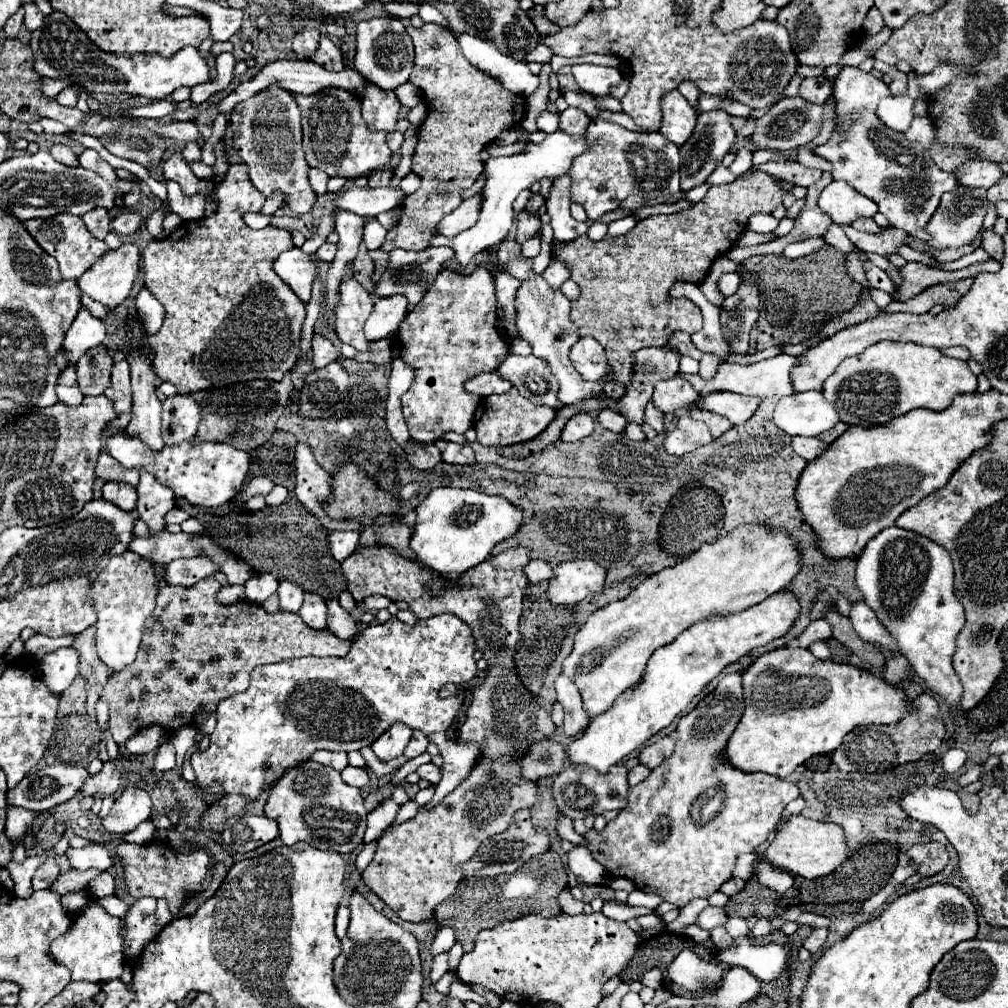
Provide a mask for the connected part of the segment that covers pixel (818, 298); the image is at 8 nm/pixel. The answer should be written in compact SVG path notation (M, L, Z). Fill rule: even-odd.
M825 247L799 259L787 259L785 255L757 255L741 265L763 279L761 317L751 329L749 353L757 353L779 343L803 343L829 319L853 309L861 299L861 283L849 277L847 257L833 247Z

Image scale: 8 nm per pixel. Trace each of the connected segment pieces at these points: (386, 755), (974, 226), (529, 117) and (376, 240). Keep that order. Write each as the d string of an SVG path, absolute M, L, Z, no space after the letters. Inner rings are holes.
M395 723L395 725L391 725L377 741L373 741L371 749L373 749L373 753L375 753L379 759L383 759L383 761L395 759L395 757L403 755L403 749L407 747L407 743L409 743L409 739L411 739L411 733L413 733L413 731L411 731L407 725Z
M959 185L955 191L949 191L941 197L941 205L935 211L935 215L931 217L931 223L927 225L927 231L931 233L929 241L919 241L913 239L911 247L917 251L927 253L927 249L947 249L947 247L963 247L969 245L975 235L979 233L989 201L987 201L987 191L985 189L973 189L973 187L963 187Z
M543 65L541 73L539 73L539 87L535 89L535 93L531 93L527 97L527 105L525 105L525 127L529 133L537 131L537 117L541 111L547 109L547 99L549 99L549 73L551 73L551 65Z
M367 219L363 229L363 243L367 245L367 249L377 249L383 245L385 233L385 227L377 219Z

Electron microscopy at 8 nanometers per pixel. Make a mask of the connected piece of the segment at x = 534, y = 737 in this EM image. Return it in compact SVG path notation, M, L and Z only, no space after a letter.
M371 545L359 553L353 553L349 559L343 561L343 575L349 583L349 593L353 595L355 601L361 603L369 595L383 595L391 601L397 601L398 593L411 593L407 597L407 603L409 604L409 611L415 613L417 619L427 619L427 617L441 615L441 613L457 615L459 619L463 619L471 627L471 631L475 635L477 649L483 651L483 657L489 661L487 675L473 691L473 699L471 699L471 705L467 709L467 721L459 729L459 741L477 741L483 747L483 755L479 759L479 765L475 765L475 771L471 771L467 781L463 781L435 809L421 807L419 813L411 821L397 825L389 833L385 833L379 839L373 861L363 871L363 881L367 883L367 887L385 905L389 905L403 921L419 923L419 921L431 919L433 909L455 893L455 887L461 881L459 863L465 863L467 859L471 859L471 855L475 855L475 851L483 839L487 839L499 831L505 831L509 827L515 811L531 809L533 803L537 801L537 783L531 783L531 781L519 777L517 759L523 755L525 747L529 747L531 743L535 743L539 739L551 737L557 727L553 725L551 715L537 703L537 697L531 695L523 687L523 683L517 677L515 665L513 665L515 647L519 641L521 599L523 599L525 589L529 585L529 581L523 573L527 563L529 563L529 555L525 549L521 549L521 547L519 549L517 547L507 549L505 553L499 553L497 557L493 557L489 563L481 563L473 571L463 573L459 577L459 587L463 587L463 589L455 587L455 589L447 589L443 597L431 597L425 583L443 583L443 579L439 579L439 577L433 579L433 575L429 571L425 573L425 569L395 555L395 551L391 553L389 547Z

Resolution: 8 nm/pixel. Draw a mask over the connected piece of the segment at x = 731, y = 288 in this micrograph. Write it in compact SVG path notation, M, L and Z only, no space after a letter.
M727 273L727 275L723 275L723 277L717 281L717 287L719 287L719 291L721 291L723 297L729 297L729 295L733 295L733 293L737 291L737 287L739 287L739 277L737 277L735 273Z

